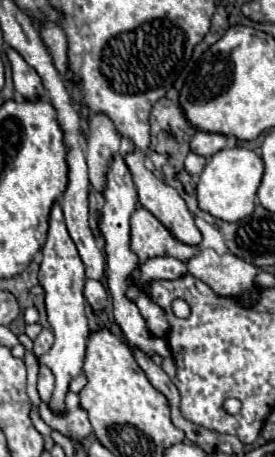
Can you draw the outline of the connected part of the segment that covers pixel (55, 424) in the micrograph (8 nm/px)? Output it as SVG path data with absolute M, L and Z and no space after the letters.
M69 393L67 397L67 407L69 407L69 415L65 417L57 417L51 413L49 405L41 401L39 405L39 413L41 419L51 427L61 431L67 437L77 437L77 439L85 439L91 433L91 423L89 423L89 415L87 411L79 405L79 395L77 393Z

